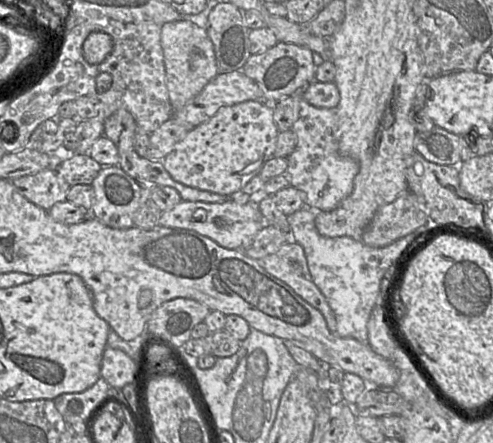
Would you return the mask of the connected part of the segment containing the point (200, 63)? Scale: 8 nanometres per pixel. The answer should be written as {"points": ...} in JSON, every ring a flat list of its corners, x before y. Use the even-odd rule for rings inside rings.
{"points":[[184,19,161,25,161,46,164,54,168,96,173,109,179,109,191,101,208,82,219,74,214,47,206,28]]}

